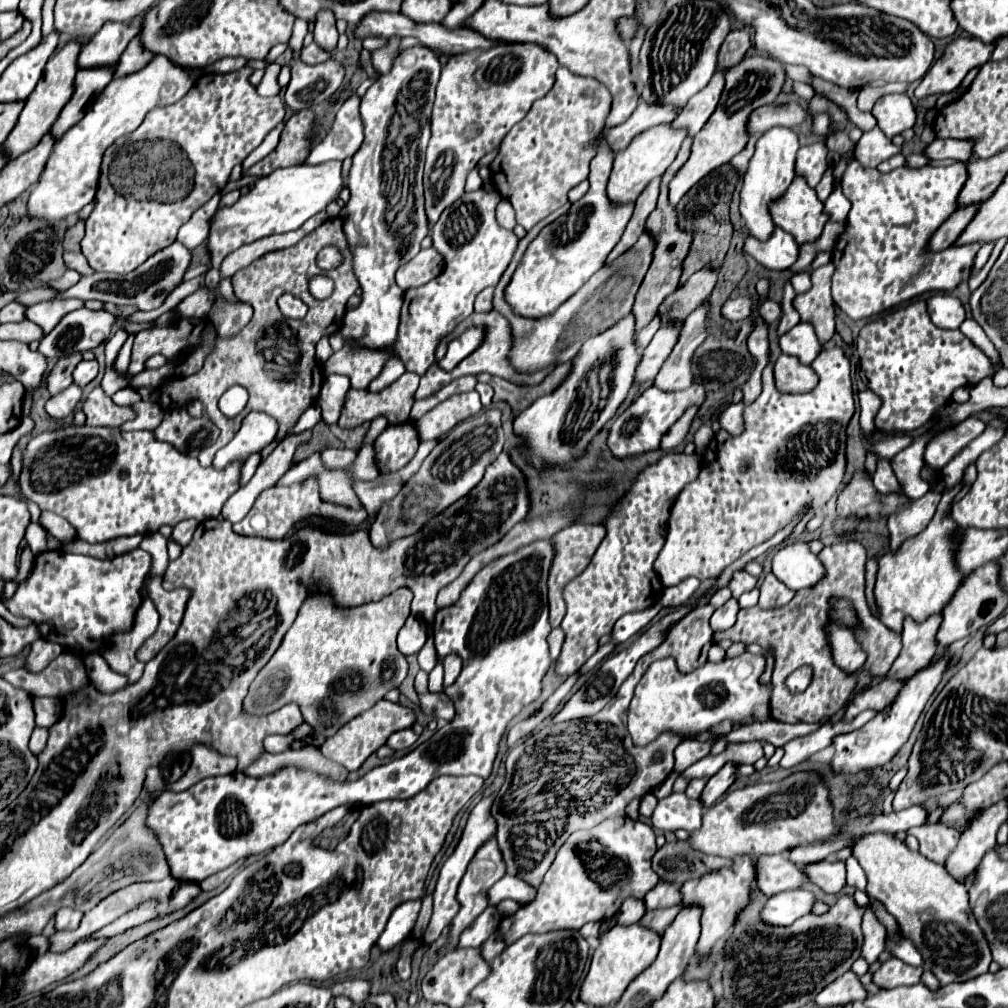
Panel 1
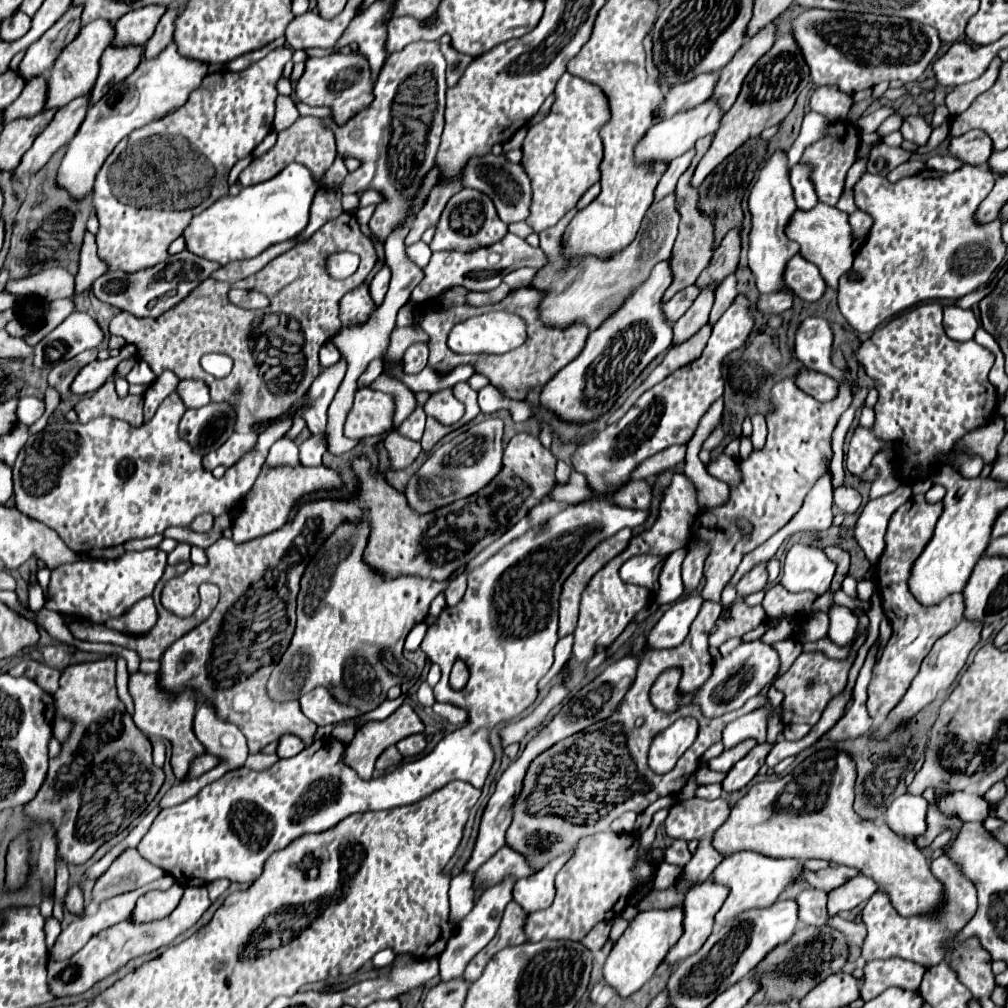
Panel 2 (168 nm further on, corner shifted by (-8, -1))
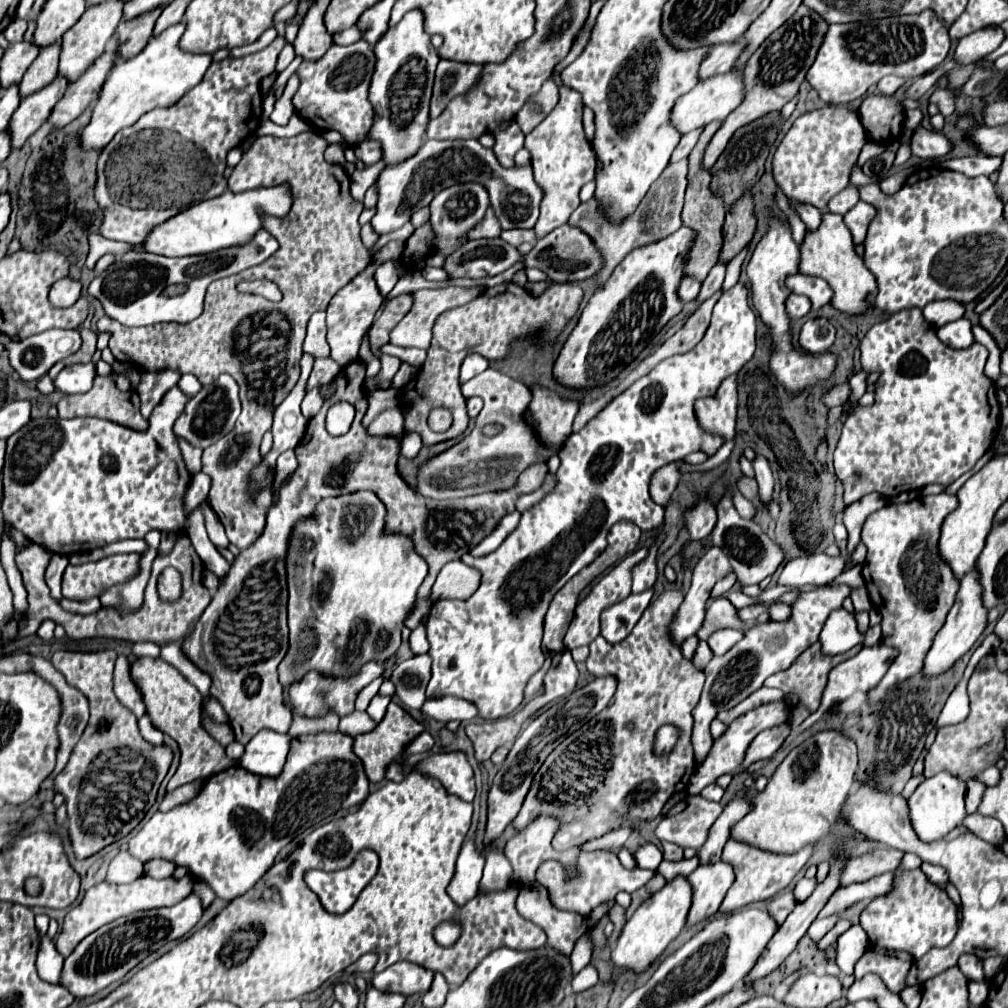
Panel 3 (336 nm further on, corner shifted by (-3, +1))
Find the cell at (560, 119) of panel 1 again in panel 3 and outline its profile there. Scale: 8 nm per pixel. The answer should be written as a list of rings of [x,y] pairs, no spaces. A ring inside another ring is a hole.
[[[571,87],[559,89],[561,99],[557,107],[547,115],[547,119],[535,127],[525,137],[525,149],[531,153],[531,167],[535,173],[537,185],[545,191],[541,201],[541,215],[535,225],[537,239],[551,233],[555,227],[561,227],[569,221],[569,215],[579,207],[579,191],[587,181],[595,179],[595,153],[591,143],[585,139],[583,133],[583,101],[577,91]]]

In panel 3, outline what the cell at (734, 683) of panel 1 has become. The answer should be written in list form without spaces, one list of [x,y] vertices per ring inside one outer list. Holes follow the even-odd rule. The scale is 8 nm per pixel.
[[[829,585],[829,587],[817,587],[807,593],[799,593],[797,601],[791,605],[791,615],[785,621],[767,621],[761,625],[753,625],[745,631],[743,639],[733,645],[725,655],[713,657],[707,665],[707,679],[705,679],[705,693],[701,693],[701,701],[697,705],[697,723],[693,725],[691,743],[695,749],[695,760],[703,763],[709,747],[713,745],[713,737],[710,733],[709,723],[717,717],[721,709],[731,709],[743,699],[747,699],[753,691],[757,691],[763,681],[783,669],[789,669],[793,665],[795,657],[803,653],[809,645],[813,645],[819,639],[819,633],[829,617],[831,611],[839,609],[843,601],[849,597],[851,587],[849,585]]]

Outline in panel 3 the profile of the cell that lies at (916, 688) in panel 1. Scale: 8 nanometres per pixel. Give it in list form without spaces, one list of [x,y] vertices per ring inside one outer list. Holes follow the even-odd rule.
[[[971,569],[971,573],[967,573],[967,577],[961,577],[959,579],[959,593],[957,593],[955,605],[951,607],[943,629],[937,633],[937,637],[933,641],[933,647],[927,653],[927,657],[925,657],[923,673],[927,677],[945,673],[959,657],[963,657],[973,647],[973,643],[981,637],[985,625],[987,625],[987,609],[983,605],[983,597],[981,597],[979,573],[975,573],[975,569]]]

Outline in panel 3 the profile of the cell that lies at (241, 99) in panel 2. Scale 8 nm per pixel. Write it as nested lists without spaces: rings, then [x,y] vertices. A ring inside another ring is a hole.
[[[277,37],[269,47],[265,47],[259,53],[245,55],[239,59],[225,57],[223,61],[211,63],[203,81],[197,87],[193,87],[185,97],[181,97],[175,105],[145,113],[135,125],[121,129],[111,139],[111,143],[99,155],[97,187],[95,187],[95,199],[103,209],[103,225],[101,225],[103,237],[113,241],[123,241],[129,245],[139,245],[155,225],[185,211],[187,207],[213,199],[225,191],[227,187],[227,181],[223,179],[223,171],[227,167],[225,155],[229,149],[241,145],[243,139],[255,133],[261,121],[259,115],[263,103],[259,83],[261,77],[267,77],[275,71],[277,57],[285,47],[285,43],[287,43],[285,37]]]

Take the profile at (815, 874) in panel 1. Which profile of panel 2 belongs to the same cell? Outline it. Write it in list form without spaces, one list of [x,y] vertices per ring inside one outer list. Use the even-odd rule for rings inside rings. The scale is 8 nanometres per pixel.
[[[856,875],[856,879],[848,879],[844,887],[836,887],[828,893],[828,913],[836,915],[840,911],[854,909],[856,905],[868,901],[878,891],[878,885],[866,875]]]

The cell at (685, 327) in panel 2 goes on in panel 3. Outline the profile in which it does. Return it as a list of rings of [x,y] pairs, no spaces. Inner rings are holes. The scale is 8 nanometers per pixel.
[[[719,261],[719,263],[711,269],[711,273],[707,275],[707,279],[703,281],[703,287],[701,287],[701,291],[699,291],[697,301],[703,303],[707,297],[711,297],[715,291],[719,291],[721,285],[723,285],[723,279],[725,279],[725,263]]]

